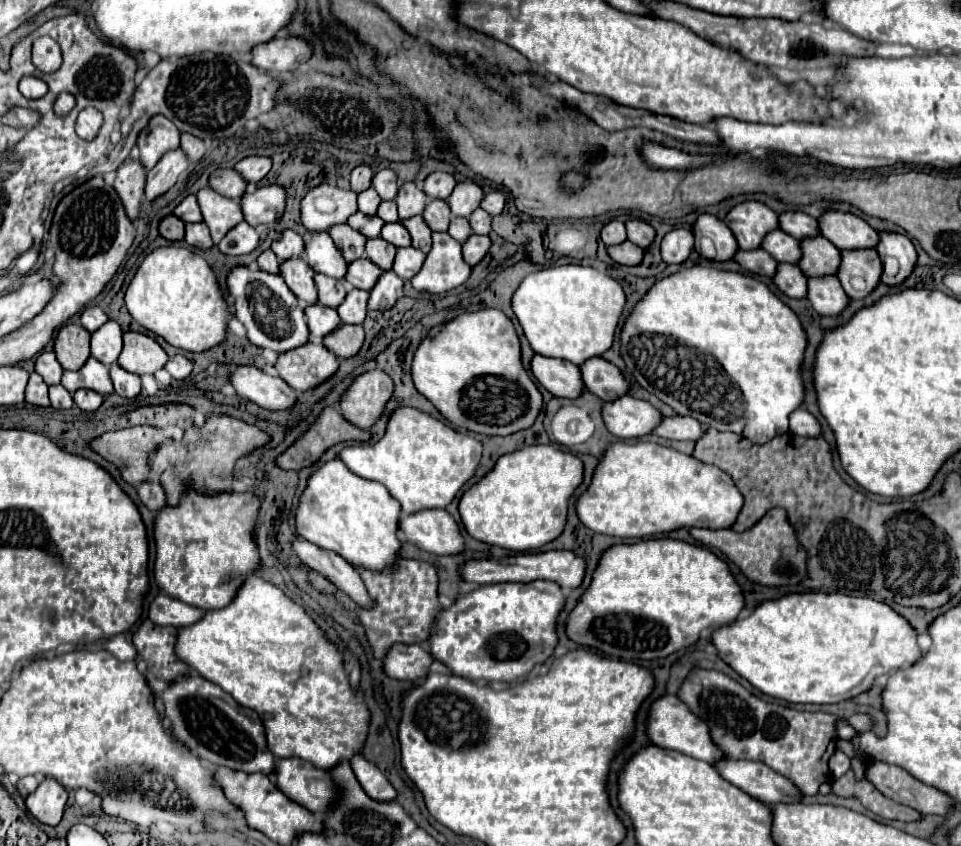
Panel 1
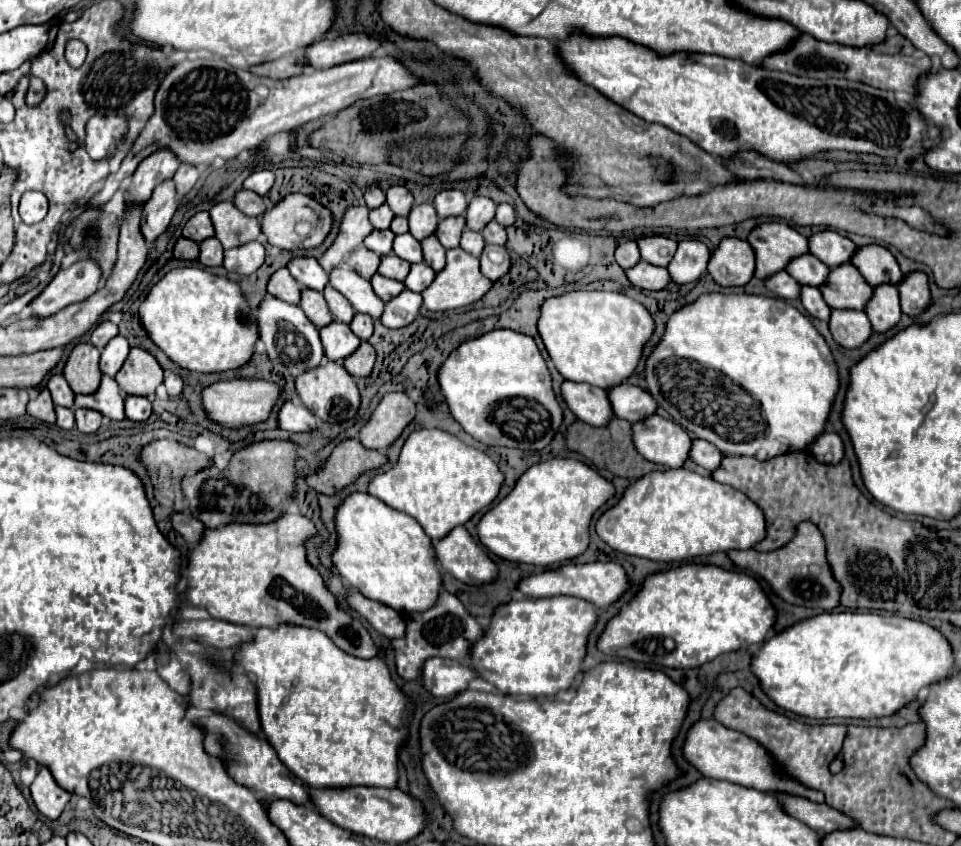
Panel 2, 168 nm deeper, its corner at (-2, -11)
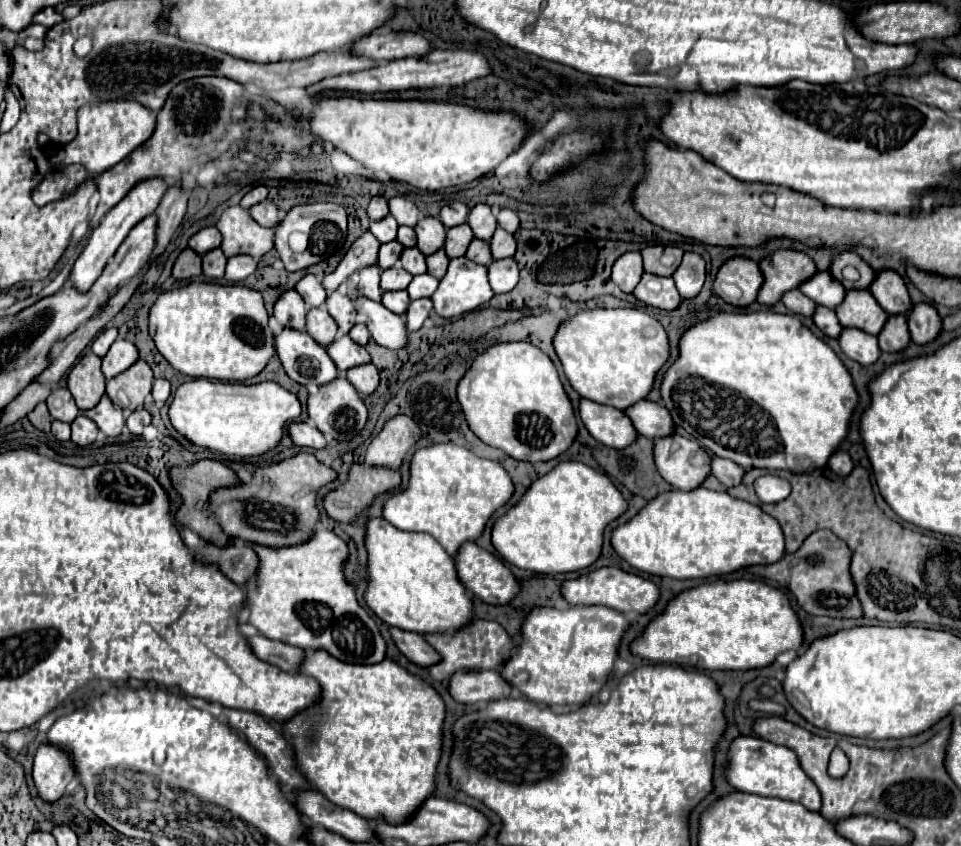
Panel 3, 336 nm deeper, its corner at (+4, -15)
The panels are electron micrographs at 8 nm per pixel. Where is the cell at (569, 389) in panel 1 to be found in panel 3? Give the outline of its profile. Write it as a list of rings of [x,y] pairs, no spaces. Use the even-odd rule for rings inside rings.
[[[580,400],[580,418],[588,432],[608,448],[628,448],[638,438],[632,420],[618,408]]]

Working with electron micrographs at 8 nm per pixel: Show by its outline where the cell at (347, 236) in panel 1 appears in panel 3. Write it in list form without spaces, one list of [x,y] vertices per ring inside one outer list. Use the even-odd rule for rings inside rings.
[[[368,266],[360,270],[360,284],[358,292],[374,302],[382,300],[382,290],[380,290],[380,272],[378,266]]]

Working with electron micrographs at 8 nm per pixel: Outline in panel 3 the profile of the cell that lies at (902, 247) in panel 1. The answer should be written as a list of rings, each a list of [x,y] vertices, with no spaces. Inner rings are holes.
[[[916,304],[908,314],[908,326],[912,334],[912,342],[928,344],[934,342],[942,332],[942,318],[930,304]]]

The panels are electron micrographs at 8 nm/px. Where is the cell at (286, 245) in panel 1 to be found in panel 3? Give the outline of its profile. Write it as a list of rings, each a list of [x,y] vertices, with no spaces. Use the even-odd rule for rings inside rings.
[[[312,274],[304,276],[298,284],[296,284],[296,292],[302,294],[304,302],[310,306],[310,308],[318,308],[326,302],[326,290],[322,288],[320,280]]]

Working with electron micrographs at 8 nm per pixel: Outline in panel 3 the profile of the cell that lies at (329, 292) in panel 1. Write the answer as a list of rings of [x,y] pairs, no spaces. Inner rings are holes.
[[[334,292],[326,298],[326,310],[330,312],[330,316],[336,320],[338,324],[338,330],[340,334],[348,334],[350,328],[356,324],[356,308],[354,308],[354,302],[340,294],[340,292]]]

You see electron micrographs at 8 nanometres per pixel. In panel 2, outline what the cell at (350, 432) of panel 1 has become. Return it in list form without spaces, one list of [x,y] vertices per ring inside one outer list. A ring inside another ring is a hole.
[[[342,440],[332,454],[322,462],[320,470],[306,476],[310,488],[322,494],[334,494],[336,490],[350,484],[358,474],[380,468],[386,464],[386,456],[378,450],[364,448],[358,440]]]

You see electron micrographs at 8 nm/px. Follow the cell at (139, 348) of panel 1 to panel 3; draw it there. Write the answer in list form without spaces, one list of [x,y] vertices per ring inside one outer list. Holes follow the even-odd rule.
[[[138,360],[126,372],[108,380],[106,394],[118,408],[134,412],[142,408],[146,396],[150,394],[152,380],[154,376],[152,376],[150,366],[144,360]]]

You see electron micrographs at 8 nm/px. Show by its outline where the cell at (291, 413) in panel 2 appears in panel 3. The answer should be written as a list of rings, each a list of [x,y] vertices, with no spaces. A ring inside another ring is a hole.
[[[292,422],[288,430],[292,436],[292,442],[300,448],[314,448],[314,450],[326,448],[326,438],[322,436],[322,432],[318,432],[318,428],[310,426],[308,422]]]

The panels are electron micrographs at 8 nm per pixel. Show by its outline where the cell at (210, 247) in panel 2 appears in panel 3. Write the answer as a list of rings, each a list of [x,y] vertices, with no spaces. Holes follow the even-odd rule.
[[[218,248],[218,250],[212,250],[212,252],[206,252],[202,256],[202,268],[204,268],[204,276],[208,278],[222,278],[224,276],[224,268],[226,268],[226,256],[224,252]]]

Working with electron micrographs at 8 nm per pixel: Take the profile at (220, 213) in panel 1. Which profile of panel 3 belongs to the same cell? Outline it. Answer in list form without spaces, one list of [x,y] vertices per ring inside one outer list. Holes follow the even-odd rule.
[[[240,206],[226,208],[216,228],[222,232],[222,252],[226,256],[250,254],[262,258],[274,248],[274,228],[264,228]]]

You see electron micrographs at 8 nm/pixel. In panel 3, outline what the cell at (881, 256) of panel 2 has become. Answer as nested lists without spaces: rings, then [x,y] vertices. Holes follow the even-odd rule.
[[[894,270],[878,272],[876,280],[870,286],[870,294],[878,300],[878,304],[888,314],[908,314],[912,306],[912,298],[908,294],[906,282]]]

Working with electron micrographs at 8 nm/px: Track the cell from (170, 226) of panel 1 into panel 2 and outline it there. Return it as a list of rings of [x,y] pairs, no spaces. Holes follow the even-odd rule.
[[[178,238],[178,242],[174,244],[174,258],[180,258],[180,260],[198,258],[198,244],[188,238]]]

